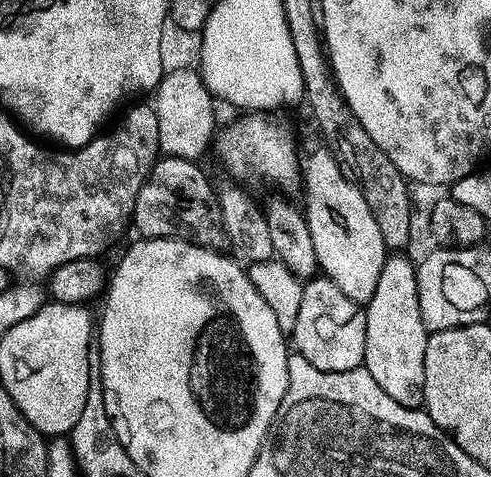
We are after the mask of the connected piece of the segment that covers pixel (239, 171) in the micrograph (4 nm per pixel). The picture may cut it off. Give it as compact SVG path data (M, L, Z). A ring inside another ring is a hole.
M243 114L226 125L217 136L219 156L232 181L264 180L267 184L276 184L283 191L280 193L291 194L287 192L298 189L301 184L301 152L295 149L294 134L267 116L270 115Z

